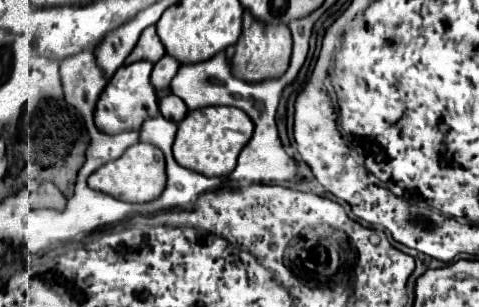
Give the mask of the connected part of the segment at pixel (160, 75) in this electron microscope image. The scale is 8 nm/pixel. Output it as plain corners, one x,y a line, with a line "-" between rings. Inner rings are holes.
165,54
165,56
155,64
155,68
153,68
153,72
151,72
151,84
155,86
155,90
167,88
169,82
173,80
173,76
177,74
177,70
179,70
179,62
177,62
173,56

